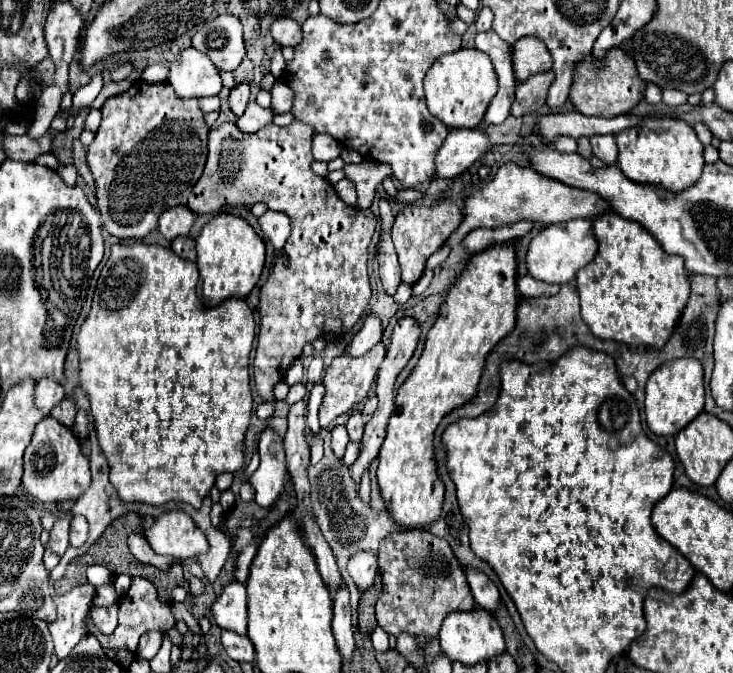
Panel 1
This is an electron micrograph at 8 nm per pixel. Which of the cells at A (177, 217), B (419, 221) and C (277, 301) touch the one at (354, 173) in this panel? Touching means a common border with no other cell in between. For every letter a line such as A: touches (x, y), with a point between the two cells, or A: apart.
A: apart
B: apart
C: touches (361, 208)

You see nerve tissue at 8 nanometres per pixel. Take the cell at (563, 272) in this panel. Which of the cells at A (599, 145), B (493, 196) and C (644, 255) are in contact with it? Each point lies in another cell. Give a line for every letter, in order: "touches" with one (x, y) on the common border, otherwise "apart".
A: apart
B: touches (570, 220)
C: touches (596, 251)

